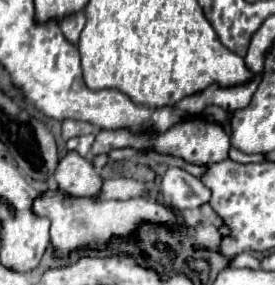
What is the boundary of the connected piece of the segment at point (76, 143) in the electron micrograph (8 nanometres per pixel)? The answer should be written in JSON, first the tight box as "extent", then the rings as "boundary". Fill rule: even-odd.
{"extent":[66,134,94,156],"boundary":[[[86,134],[86,136],[76,136],[76,138],[70,138],[66,142],[66,148],[70,152],[78,152],[80,156],[90,156],[90,146],[94,142],[94,134]]]}

